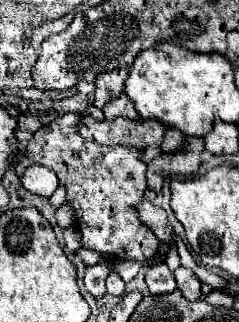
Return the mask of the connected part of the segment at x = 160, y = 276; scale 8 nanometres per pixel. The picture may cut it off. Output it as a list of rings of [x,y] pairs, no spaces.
[[[157,263],[153,265],[147,275],[145,275],[147,287],[151,295],[163,295],[163,293],[171,293],[175,289],[175,277],[169,271],[169,267],[165,263]]]

